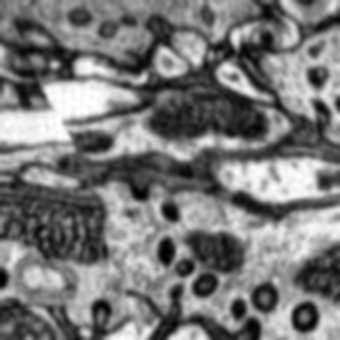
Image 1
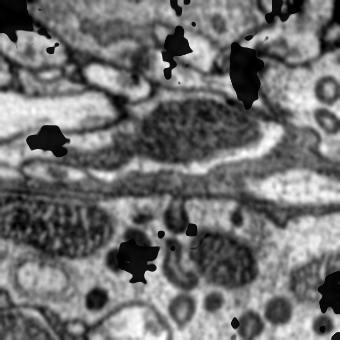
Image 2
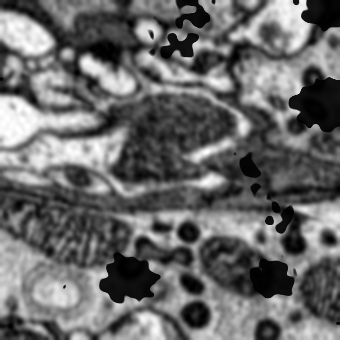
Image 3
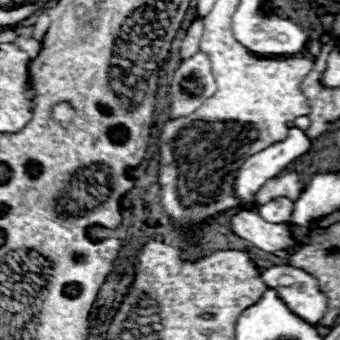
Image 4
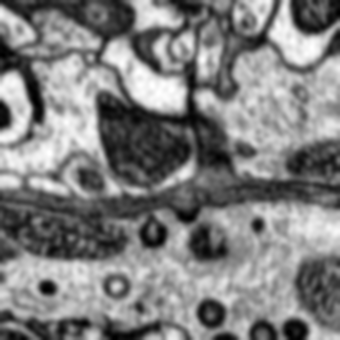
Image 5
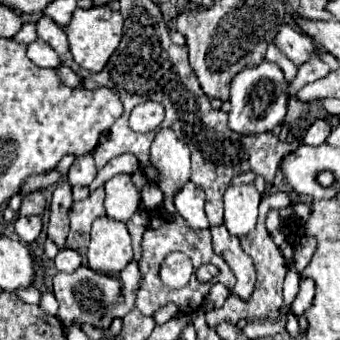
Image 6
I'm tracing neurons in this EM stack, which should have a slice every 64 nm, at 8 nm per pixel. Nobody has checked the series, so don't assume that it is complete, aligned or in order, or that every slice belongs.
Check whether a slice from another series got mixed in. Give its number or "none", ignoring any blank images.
6

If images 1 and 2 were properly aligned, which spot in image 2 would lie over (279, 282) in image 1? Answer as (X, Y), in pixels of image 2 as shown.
(292, 292)

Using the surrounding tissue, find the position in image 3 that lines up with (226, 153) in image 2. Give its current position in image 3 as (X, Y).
(208, 147)

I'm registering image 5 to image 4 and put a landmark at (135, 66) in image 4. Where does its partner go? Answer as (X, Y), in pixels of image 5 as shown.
(80, 235)

